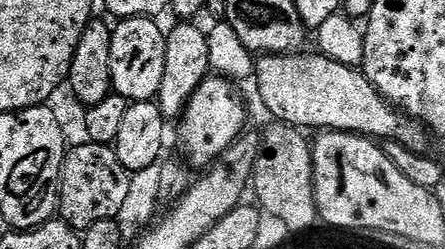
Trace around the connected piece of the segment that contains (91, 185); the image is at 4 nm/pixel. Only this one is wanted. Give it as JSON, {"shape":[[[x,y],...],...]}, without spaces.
{"shape":[[[82,143],[74,149],[68,148],[63,158],[63,170],[59,176],[58,216],[76,231],[86,231],[93,223],[118,218],[121,203],[129,195],[131,174],[121,167],[114,148],[109,145]]]}

